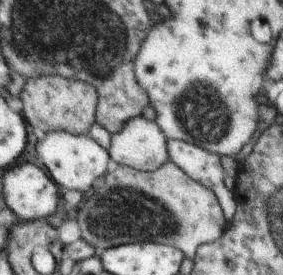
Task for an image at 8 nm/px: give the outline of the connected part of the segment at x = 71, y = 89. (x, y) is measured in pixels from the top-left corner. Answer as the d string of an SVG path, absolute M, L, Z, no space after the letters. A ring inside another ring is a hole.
M46 75L26 78L20 93L23 102L21 111L27 123L45 133L65 130L73 135L87 134L88 129L96 122L96 105L98 91L96 87L83 80L66 78L58 75Z

